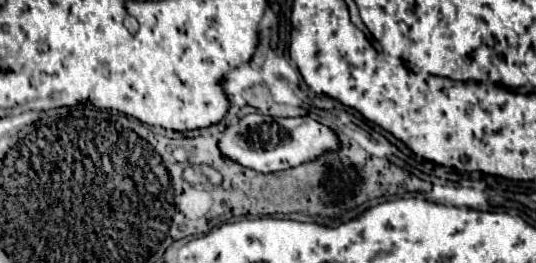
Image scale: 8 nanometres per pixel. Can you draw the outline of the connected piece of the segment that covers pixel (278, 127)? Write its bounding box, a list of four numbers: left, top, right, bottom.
[220,114,340,172]

